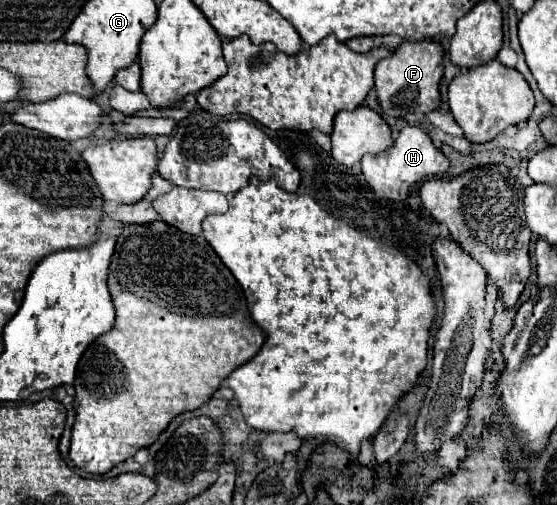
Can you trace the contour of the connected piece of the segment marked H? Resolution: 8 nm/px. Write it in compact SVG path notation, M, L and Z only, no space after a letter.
M418 126L402 128L396 142L382 154L374 156L366 154L362 158L362 174L366 182L376 192L376 196L388 200L406 200L408 190L414 182L420 182L424 178L440 178L446 172L448 172L448 158L438 148L434 148L430 136Z

